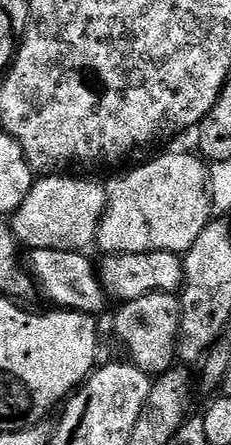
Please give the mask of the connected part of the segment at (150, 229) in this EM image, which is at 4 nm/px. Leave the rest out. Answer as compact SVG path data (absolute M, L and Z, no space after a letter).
M166 153L163 157L154 157L147 165L138 165L131 173L126 173L113 186L108 189L106 199L106 210L102 216L102 221L98 224L98 236L96 238L97 248L102 248L101 251L106 255L116 253L151 253L152 251L168 251L179 255L185 254L186 250L192 247L192 243L196 243L196 239L200 235L200 231L204 231L204 227L209 225L212 220L211 195L208 188L208 169L204 164L201 156L190 153Z

